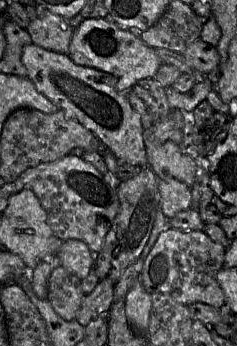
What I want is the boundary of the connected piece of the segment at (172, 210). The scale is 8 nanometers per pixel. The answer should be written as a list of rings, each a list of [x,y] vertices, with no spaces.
[[[174,178],[158,179],[158,201],[167,219],[180,211],[192,208],[190,188]]]

